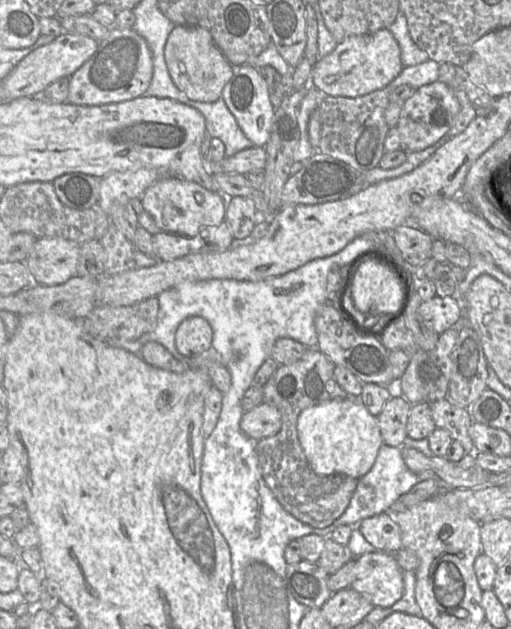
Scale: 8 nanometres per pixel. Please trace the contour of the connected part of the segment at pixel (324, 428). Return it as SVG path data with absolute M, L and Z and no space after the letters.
M360 397L333 399L306 408L298 416L297 434L310 468L320 476L343 474L360 479L372 468L384 444L377 417L368 412Z

